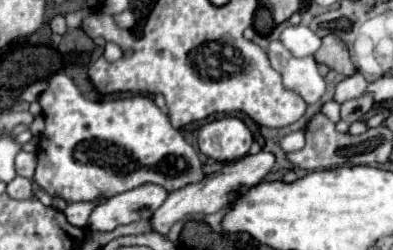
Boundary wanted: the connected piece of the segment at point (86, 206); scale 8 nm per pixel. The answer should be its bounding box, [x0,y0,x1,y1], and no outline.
[63,201,99,227]

